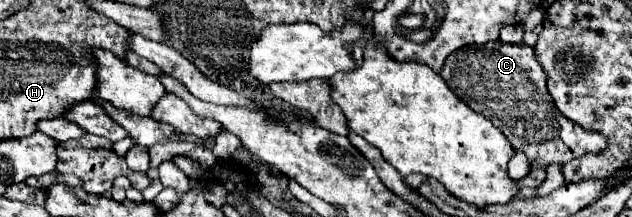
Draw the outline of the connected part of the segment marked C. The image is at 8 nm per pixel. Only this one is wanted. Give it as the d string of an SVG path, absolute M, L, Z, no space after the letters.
M501 40L487 42L487 44L471 44L455 50L447 56L443 70L439 72L447 86L475 112L481 112L493 126L497 126L505 138L511 142L515 152L523 152L529 160L529 164L539 164L541 168L547 168L551 164L565 164L573 158L585 156L585 154L599 154L607 148L607 136L595 130L585 130L579 124L573 124L573 120L567 120L551 100L551 94L547 90L547 76L543 72L543 66L535 58L535 52L525 42L519 44L507 44Z

